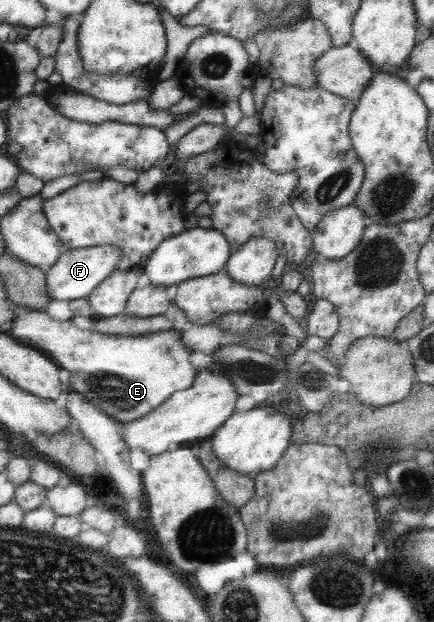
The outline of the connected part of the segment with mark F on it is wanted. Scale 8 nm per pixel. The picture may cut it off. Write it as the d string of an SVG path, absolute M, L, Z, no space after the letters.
M113 245L63 249L57 262L45 271L46 287L50 298L69 301L87 298L91 291L114 271L120 259L120 250Z

